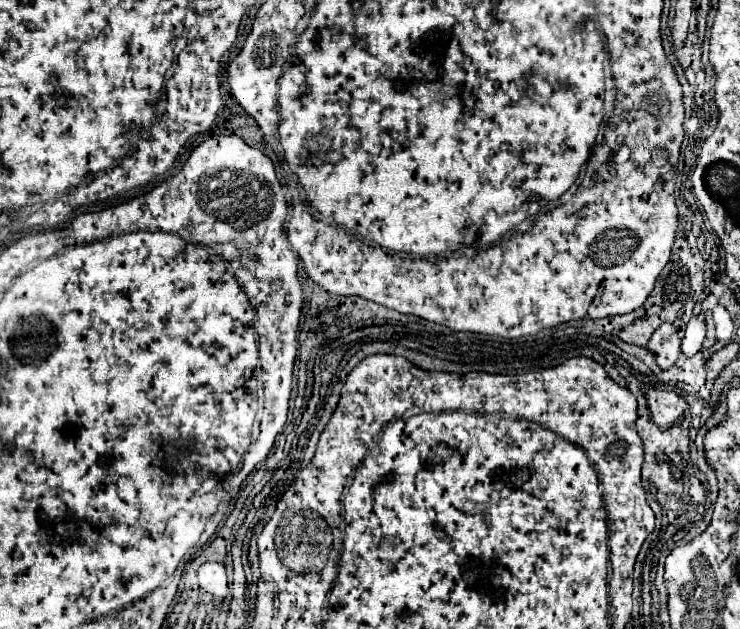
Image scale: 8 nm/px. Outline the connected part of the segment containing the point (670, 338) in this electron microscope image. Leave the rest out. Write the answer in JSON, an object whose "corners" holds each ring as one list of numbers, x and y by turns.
{"corners":[[664,322,662,326,658,326,648,342,648,350,656,354,656,362,662,370,670,368,680,356,680,338,674,324]]}

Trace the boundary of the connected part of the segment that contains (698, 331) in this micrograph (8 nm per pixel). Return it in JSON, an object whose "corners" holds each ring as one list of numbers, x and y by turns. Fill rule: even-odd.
{"corners":[[694,316,686,328,686,334,682,338,682,352,686,356,694,356,702,348,702,340,706,334,706,324,702,322,700,316]]}

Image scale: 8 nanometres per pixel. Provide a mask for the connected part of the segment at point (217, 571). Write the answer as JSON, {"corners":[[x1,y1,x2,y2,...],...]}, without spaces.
{"corners":[[206,562,198,568,198,582,200,588,218,600,224,600,228,594,228,580,226,580,226,568,220,562]]}

